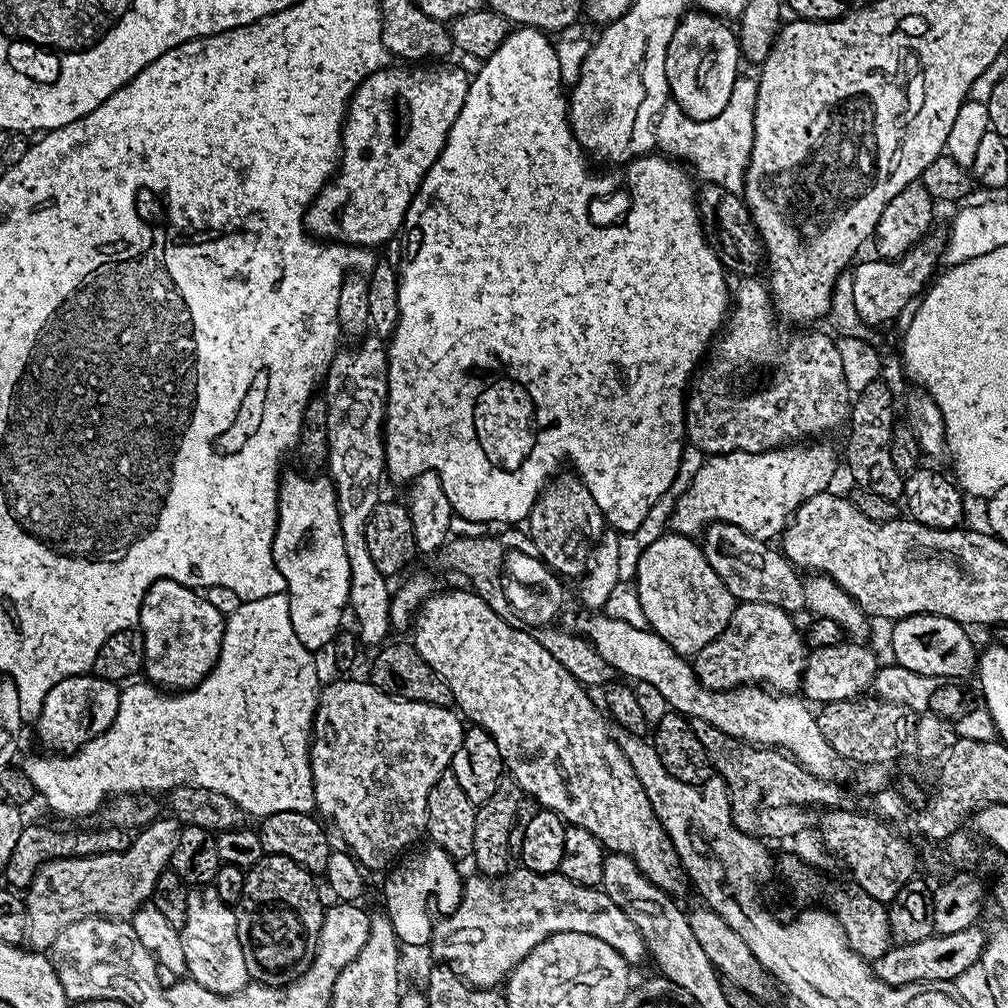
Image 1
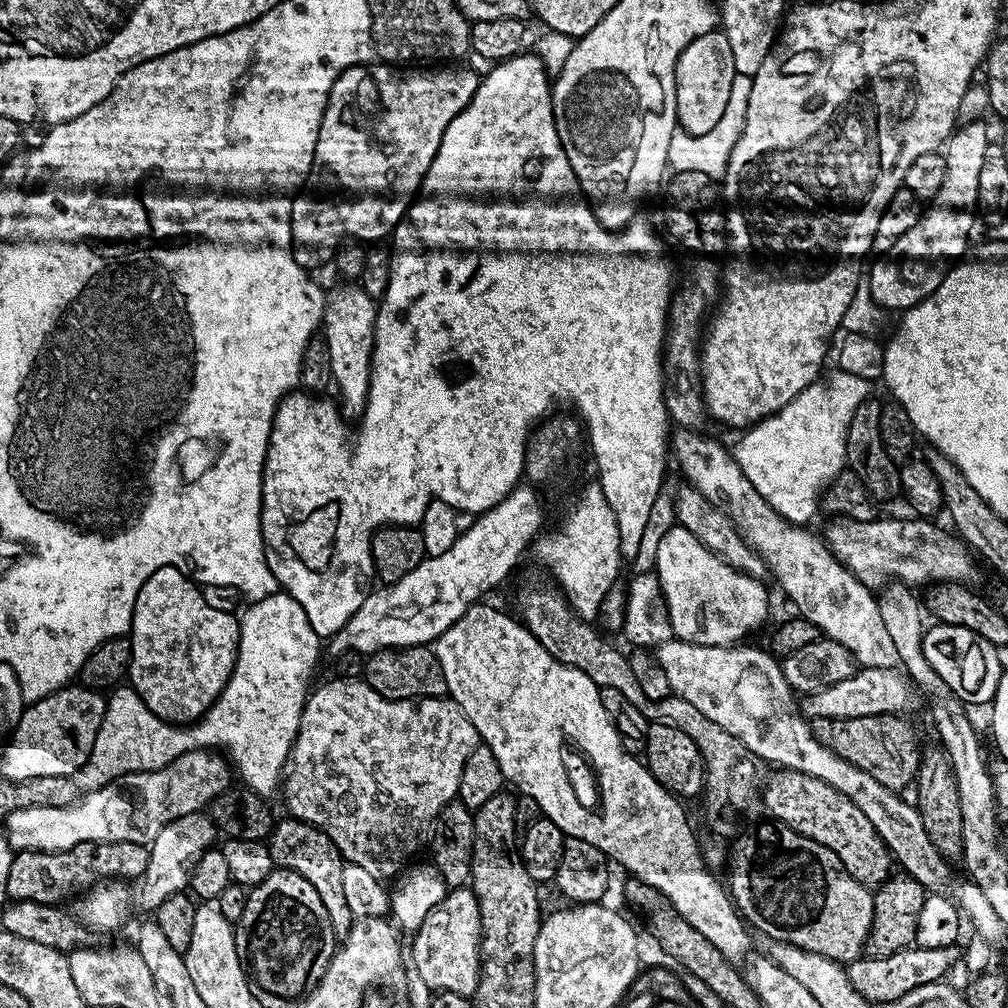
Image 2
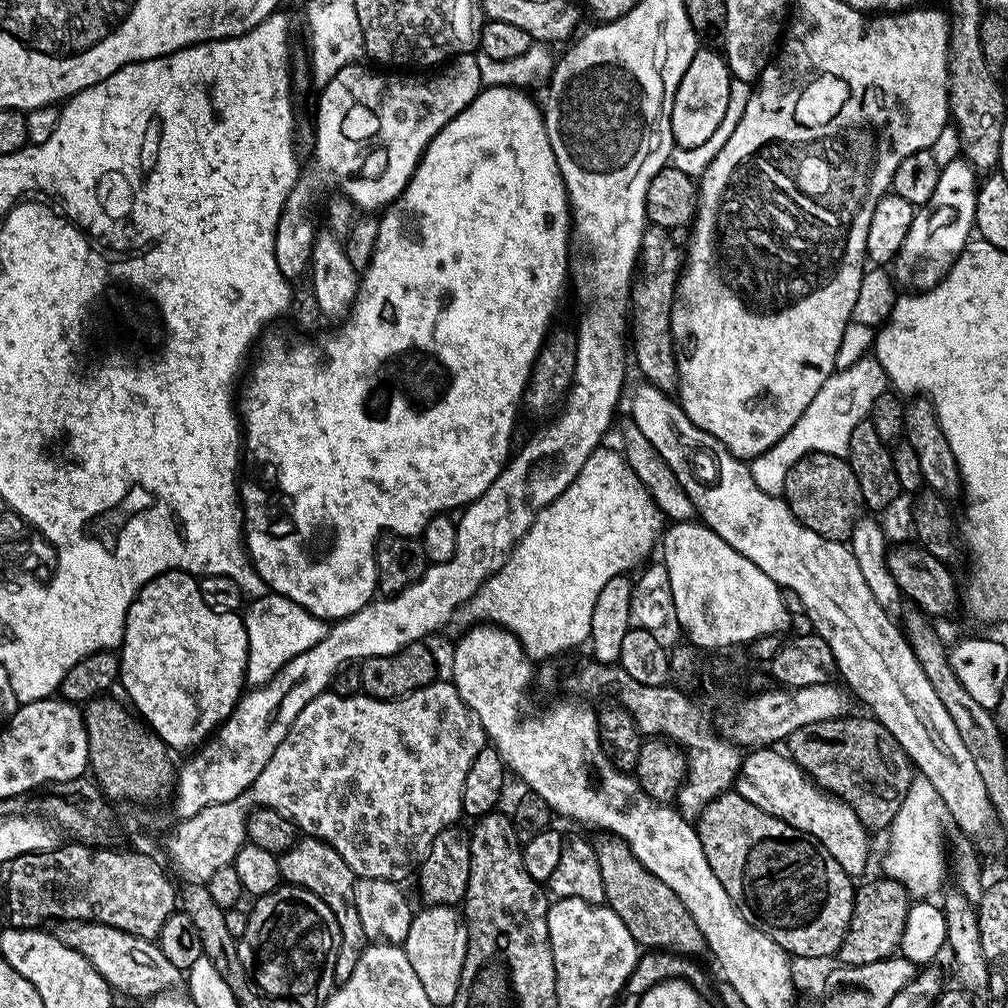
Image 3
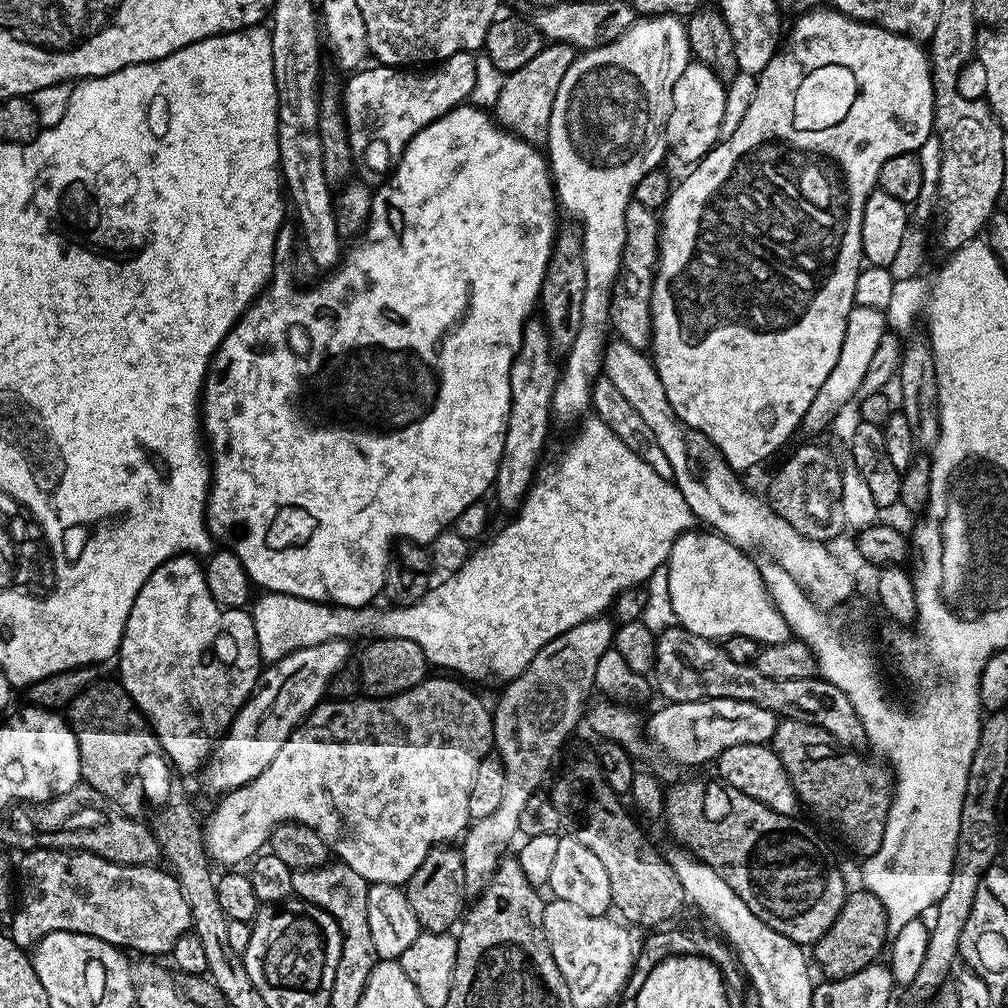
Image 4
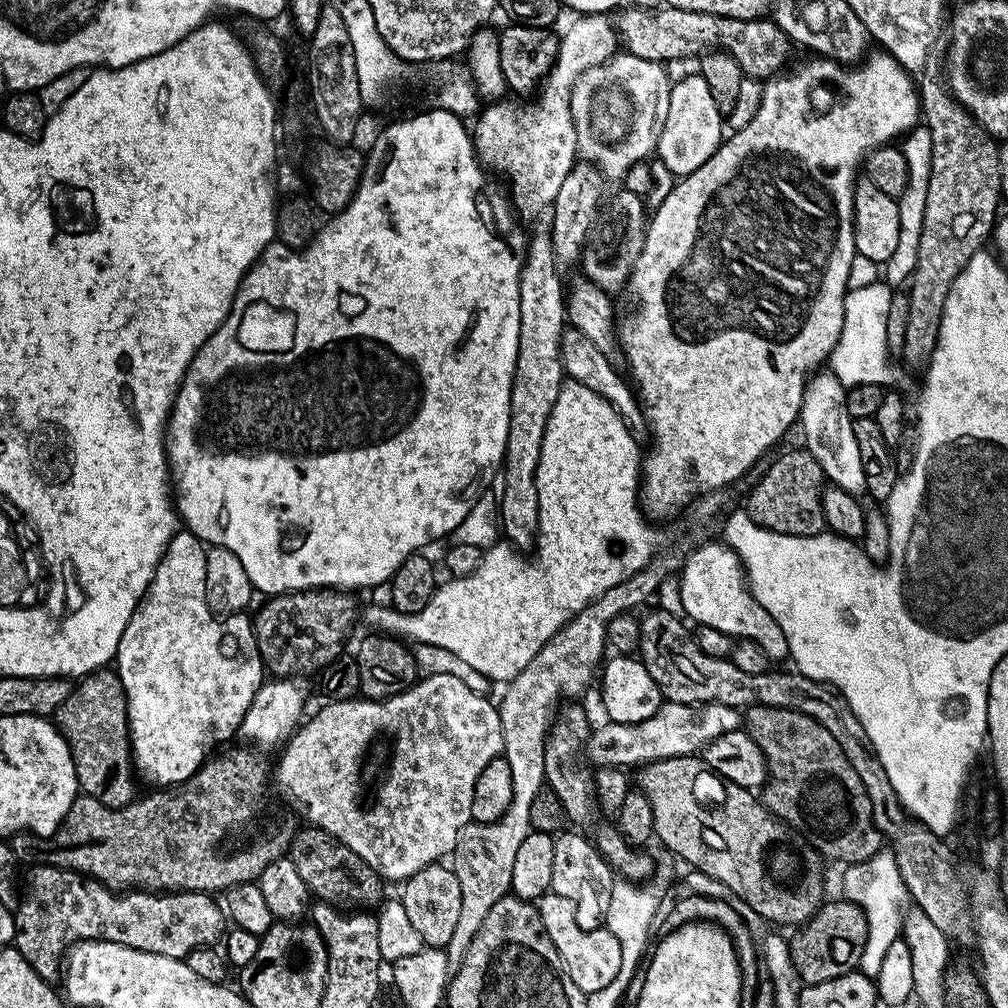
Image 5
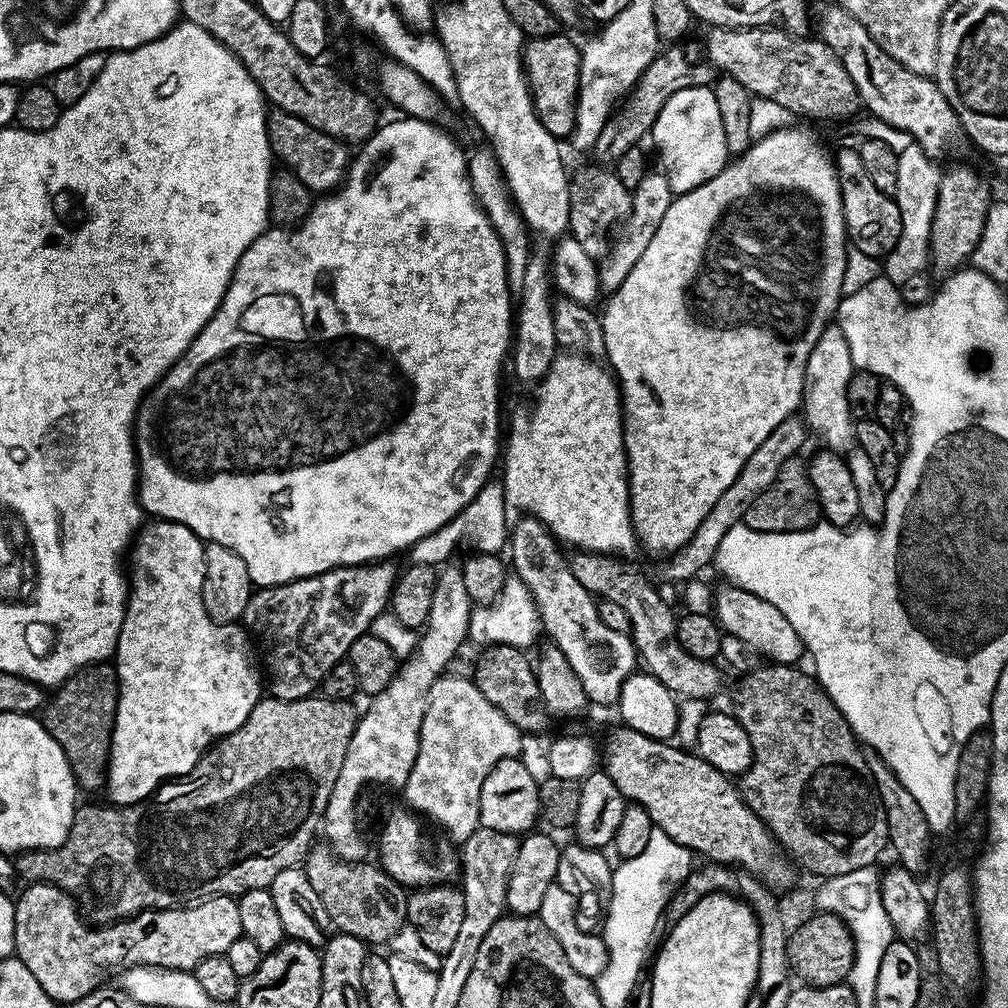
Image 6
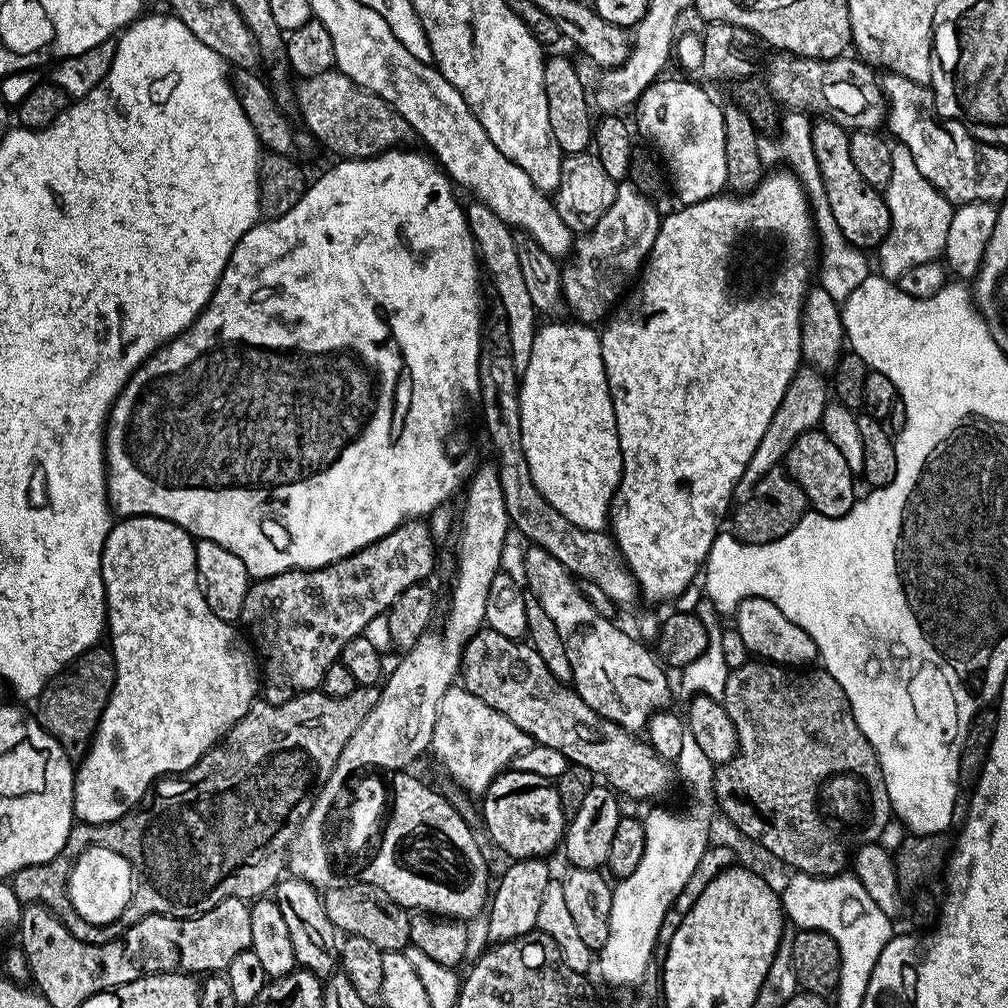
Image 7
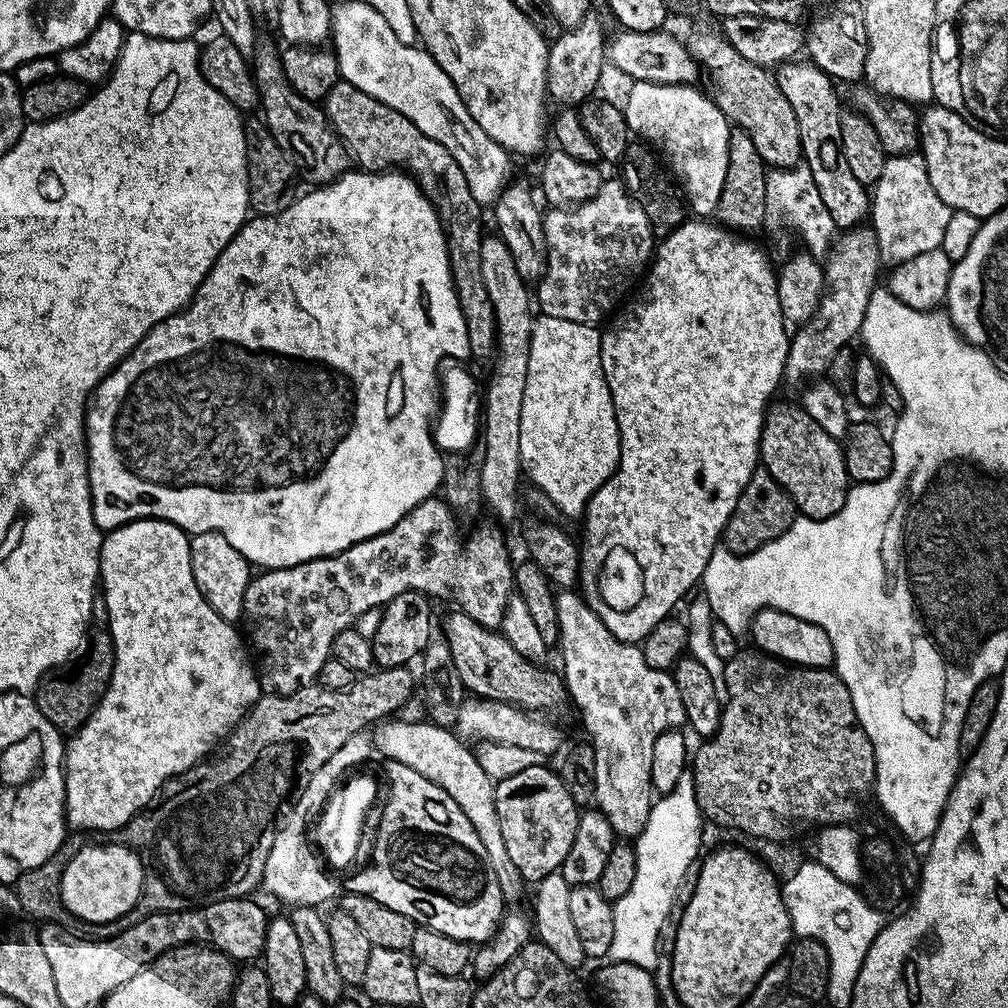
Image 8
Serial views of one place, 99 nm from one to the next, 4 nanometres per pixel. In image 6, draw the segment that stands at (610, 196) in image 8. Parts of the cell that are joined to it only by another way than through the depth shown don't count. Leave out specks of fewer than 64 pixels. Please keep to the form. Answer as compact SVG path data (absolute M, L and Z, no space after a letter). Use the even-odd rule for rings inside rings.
M649 172L644 176L638 187L633 189L632 206L627 216L624 218L611 246L609 253L602 259L597 267L599 274L600 289L603 293L611 294L616 292L622 282L626 280L626 275L630 274L638 259L642 258L643 251L654 238L655 231L658 230L659 223L665 217L666 210L671 206L674 193L669 188L668 179L662 172Z

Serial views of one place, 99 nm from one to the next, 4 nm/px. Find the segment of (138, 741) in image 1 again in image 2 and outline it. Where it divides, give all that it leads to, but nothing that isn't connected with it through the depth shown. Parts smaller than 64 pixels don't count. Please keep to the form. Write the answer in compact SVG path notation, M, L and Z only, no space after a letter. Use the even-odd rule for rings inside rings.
M283 590L247 606L248 613L239 617L240 641L236 651L236 665L222 694L212 703L208 713L187 726L171 724L169 720L155 716L129 685L117 685L107 695L107 708L95 736L90 758L74 777L79 789L92 791L127 773L153 772L182 758L187 752L222 750L235 775L244 779L241 780L243 787L265 798L272 798L275 792L277 795L281 791L282 777L290 763L292 744L298 734L300 715L310 695L310 688L296 681L296 672L308 672L319 662L322 637L316 633L314 626L310 626L306 610Z

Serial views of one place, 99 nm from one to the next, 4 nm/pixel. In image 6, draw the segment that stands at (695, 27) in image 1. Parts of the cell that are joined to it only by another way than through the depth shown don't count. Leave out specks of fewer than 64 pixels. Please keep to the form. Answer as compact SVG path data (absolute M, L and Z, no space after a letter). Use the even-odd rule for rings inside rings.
M711 87L678 90L678 94L671 96L654 122L650 140L660 151L659 167L674 194L702 186L702 182L722 171L730 159L726 134L722 134L722 117L718 115L718 102L714 102Z

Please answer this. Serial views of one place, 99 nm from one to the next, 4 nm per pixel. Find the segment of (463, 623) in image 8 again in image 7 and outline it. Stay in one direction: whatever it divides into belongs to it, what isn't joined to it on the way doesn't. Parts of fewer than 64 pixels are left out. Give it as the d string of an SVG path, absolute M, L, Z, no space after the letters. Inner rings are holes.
M485 626L474 633L464 647L464 657L460 660L460 666L463 687L467 688L470 694L474 694L474 698L482 698L486 706L510 718L510 722L514 722L514 726L518 726L518 730L525 732L535 743L550 746L550 750L558 750L567 758L569 765L588 767L596 778L621 797L652 800L655 796L662 795L671 786L672 780L674 782L673 765L660 757L647 739L639 740L635 731L618 726L590 710L590 706L586 706L586 702L582 702L582 698L576 693L575 687L550 674L546 662L542 662L538 650L534 650L531 644L512 640L506 634L498 634Z

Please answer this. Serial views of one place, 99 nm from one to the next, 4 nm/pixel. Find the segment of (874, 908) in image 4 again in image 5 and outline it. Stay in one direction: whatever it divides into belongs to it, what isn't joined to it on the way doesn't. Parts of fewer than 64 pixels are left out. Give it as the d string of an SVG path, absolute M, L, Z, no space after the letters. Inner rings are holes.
M831 900L821 904L816 915L797 927L793 931L796 933L790 936L788 949L794 962L794 970L804 984L830 982L830 978L842 978L842 974L857 971L866 950L866 914L857 904L851 904L848 900Z

